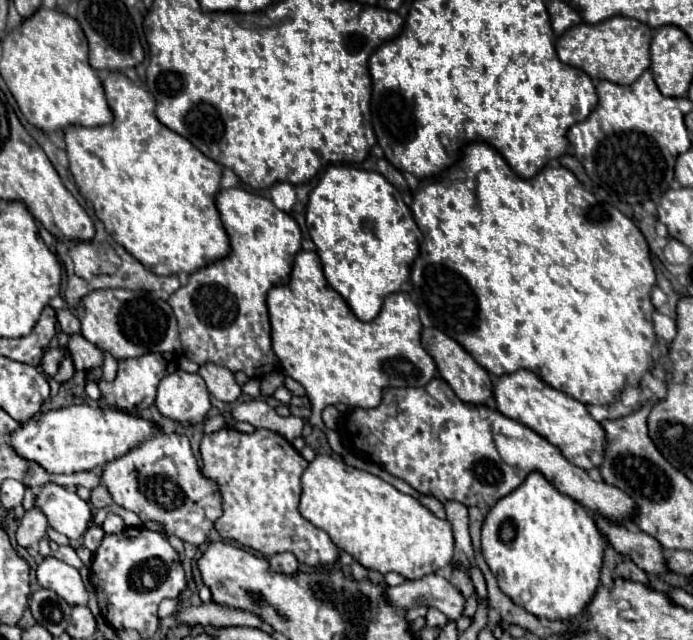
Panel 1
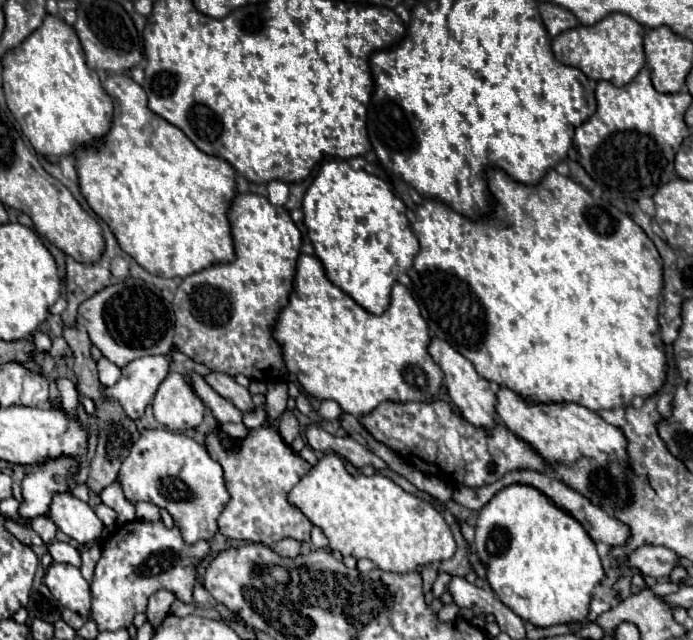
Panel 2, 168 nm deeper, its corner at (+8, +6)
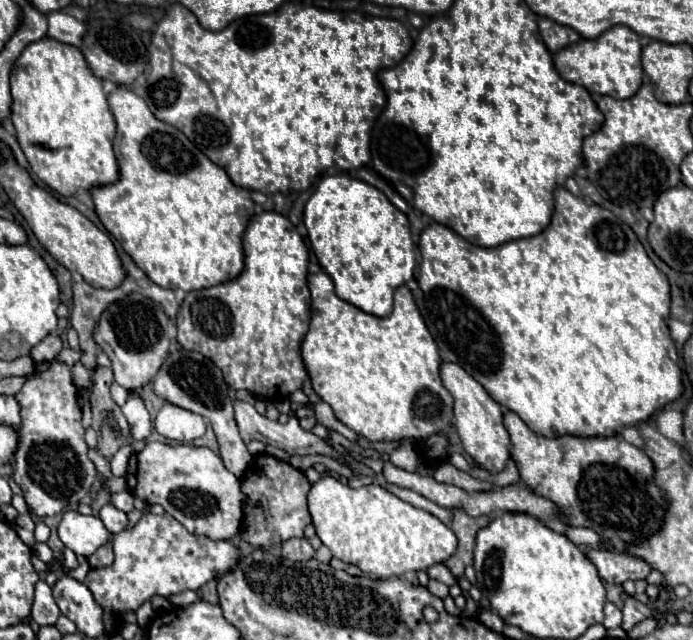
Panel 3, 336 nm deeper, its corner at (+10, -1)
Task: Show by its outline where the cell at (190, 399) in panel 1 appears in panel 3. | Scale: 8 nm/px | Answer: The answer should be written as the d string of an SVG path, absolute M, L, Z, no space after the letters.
M164 403L154 423L156 423L156 431L162 437L178 443L190 443L206 433L206 423L200 415L190 413L172 403Z

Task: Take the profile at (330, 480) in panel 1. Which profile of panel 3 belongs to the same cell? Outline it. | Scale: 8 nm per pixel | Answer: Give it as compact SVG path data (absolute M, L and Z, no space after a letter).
M322 475L308 493L308 509L316 535L332 555L378 579L428 569L434 563L444 563L456 551L456 535L450 527L376 483L352 489L332 475Z

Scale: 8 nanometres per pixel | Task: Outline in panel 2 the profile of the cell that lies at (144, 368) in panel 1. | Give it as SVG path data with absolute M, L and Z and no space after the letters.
M166 356L136 358L122 368L122 378L114 386L102 388L102 396L118 400L126 416L136 420L144 414L144 408L150 404L158 384L168 376L168 372L170 362Z

